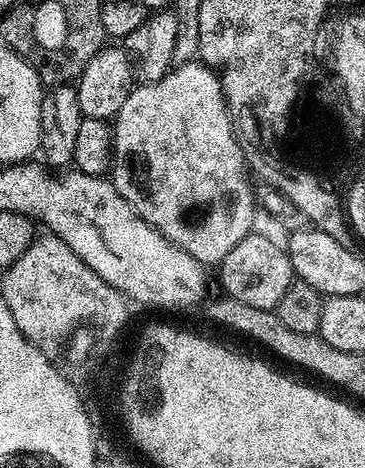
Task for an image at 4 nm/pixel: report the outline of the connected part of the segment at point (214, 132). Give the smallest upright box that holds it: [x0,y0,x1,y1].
[112,61,256,264]

